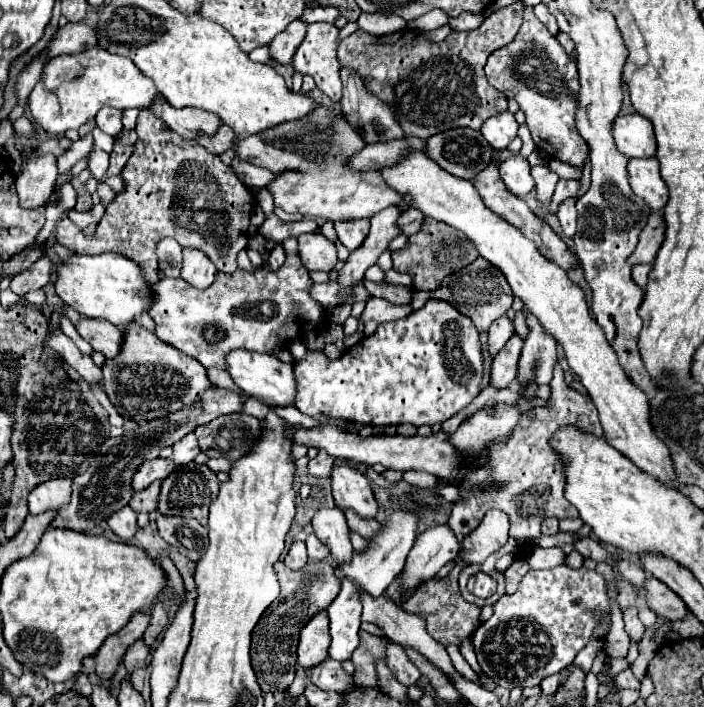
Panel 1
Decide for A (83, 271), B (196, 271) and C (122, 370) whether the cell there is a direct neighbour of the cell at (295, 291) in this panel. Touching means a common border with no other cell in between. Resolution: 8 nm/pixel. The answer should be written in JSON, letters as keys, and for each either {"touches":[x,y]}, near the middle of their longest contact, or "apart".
{"A":{"touches":[151,297]},"B":{"touches":[197,287]},"C":{"touches":[180,349]}}

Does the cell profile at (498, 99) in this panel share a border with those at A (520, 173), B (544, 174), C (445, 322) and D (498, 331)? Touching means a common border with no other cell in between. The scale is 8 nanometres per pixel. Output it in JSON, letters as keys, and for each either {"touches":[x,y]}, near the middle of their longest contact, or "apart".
{"A":"apart","B":"apart","C":"apart","D":"apart"}

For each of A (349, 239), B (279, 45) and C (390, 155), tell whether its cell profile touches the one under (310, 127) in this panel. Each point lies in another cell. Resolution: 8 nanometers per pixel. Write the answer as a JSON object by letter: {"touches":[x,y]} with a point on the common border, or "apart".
{"A":{"touches":[352,219]},"B":"apart","C":{"touches":[357,170]}}

